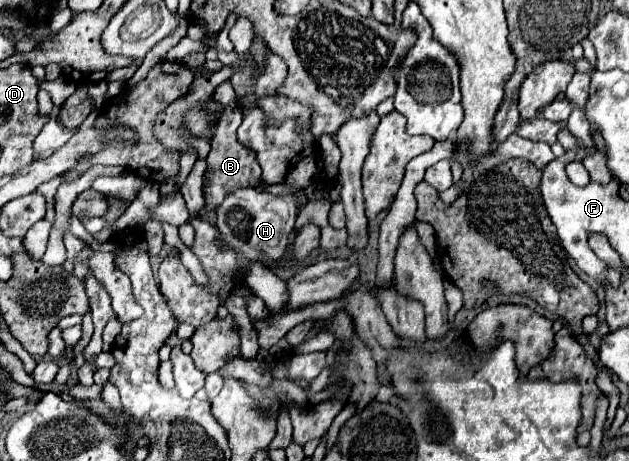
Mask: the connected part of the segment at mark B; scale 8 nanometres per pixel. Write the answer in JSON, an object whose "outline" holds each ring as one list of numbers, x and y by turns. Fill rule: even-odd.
{"outline":[[233,102,227,106,221,124,217,126,219,134,215,134,213,142,211,142,211,152,207,156,207,172,205,178,209,180,209,184,203,186,203,200,205,200,205,208,207,210,215,210,227,192,233,192,235,188,241,186,257,186,261,180,261,168,257,164,257,154,251,148,245,148,237,142,237,128,241,124,241,110,239,106]]}

